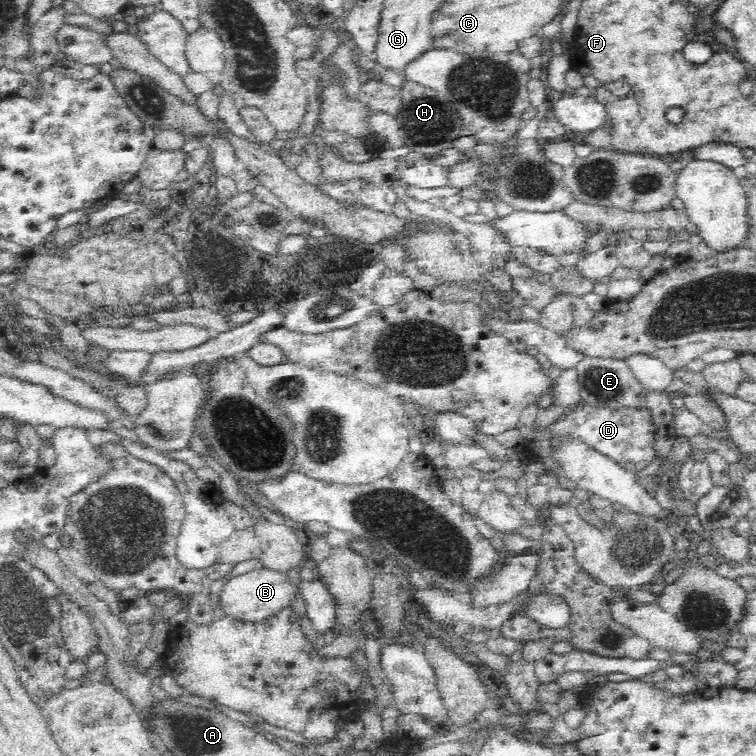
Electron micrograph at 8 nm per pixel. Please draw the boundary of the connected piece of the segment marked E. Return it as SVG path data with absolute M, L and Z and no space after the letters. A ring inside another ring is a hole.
M587 357L575 366L578 373L581 401L592 406L603 406L610 410L620 408L646 408L646 398L651 390L644 387L632 373L625 360Z

